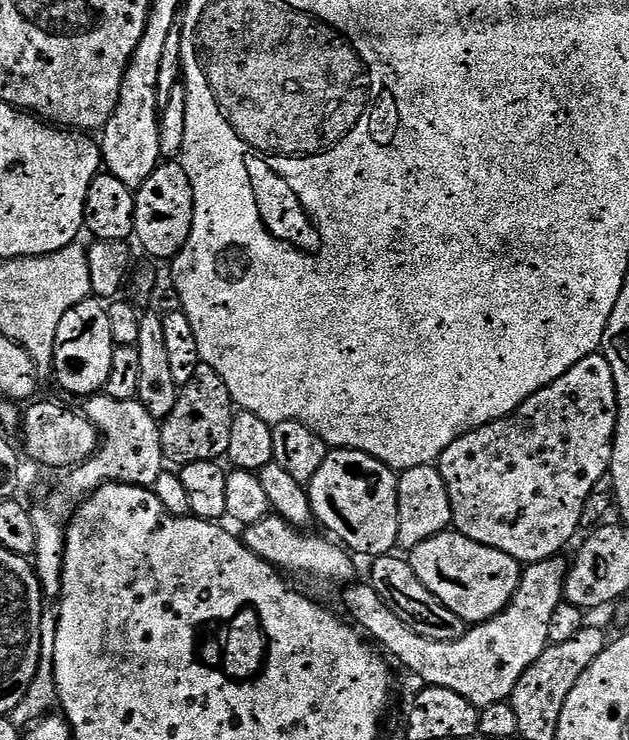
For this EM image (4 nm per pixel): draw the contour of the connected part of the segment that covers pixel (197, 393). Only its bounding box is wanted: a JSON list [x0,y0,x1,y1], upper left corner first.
[160,363,233,466]

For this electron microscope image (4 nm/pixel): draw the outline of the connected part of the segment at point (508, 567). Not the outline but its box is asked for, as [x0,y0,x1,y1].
[410,530,522,626]

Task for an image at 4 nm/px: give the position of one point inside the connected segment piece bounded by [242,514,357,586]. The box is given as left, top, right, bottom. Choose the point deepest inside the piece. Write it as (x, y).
(279, 543)

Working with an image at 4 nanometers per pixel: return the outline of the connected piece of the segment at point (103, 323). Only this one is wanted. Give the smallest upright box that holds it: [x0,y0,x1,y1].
[52,298,113,398]

